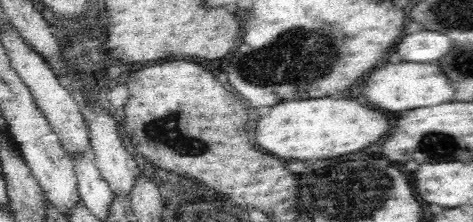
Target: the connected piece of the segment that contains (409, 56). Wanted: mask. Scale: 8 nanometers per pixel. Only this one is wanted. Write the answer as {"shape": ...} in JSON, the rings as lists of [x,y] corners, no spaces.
{"shape":[[[419,31],[407,35],[401,35],[393,47],[393,51],[385,57],[389,61],[429,63],[437,61],[447,53],[447,49],[453,47],[449,38],[439,32]]]}

